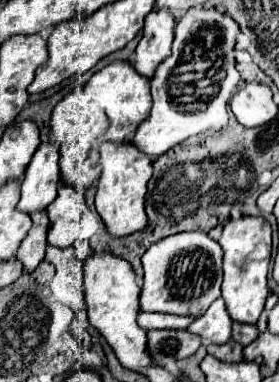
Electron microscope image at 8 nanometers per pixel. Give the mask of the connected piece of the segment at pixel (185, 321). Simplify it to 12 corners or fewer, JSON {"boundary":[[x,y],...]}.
{"boundary":[[139,314],[143,330],[187,328],[193,318]]}

